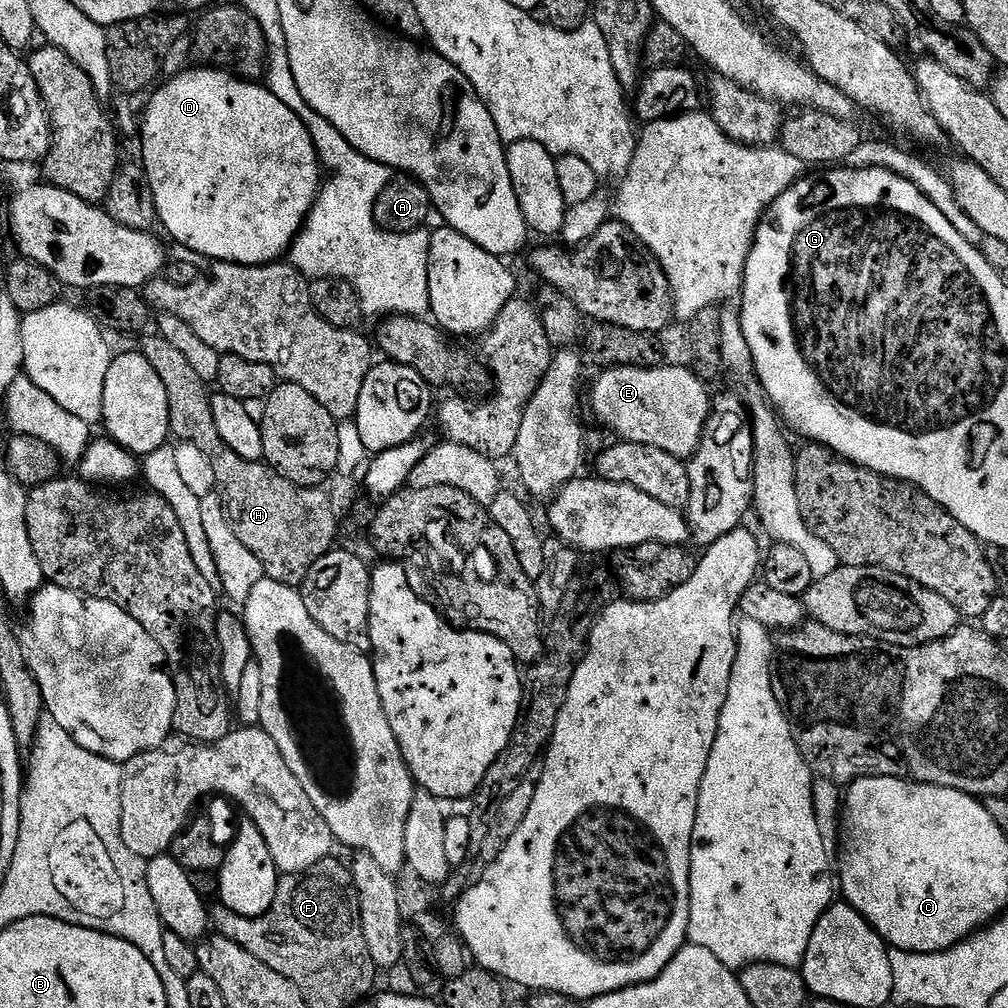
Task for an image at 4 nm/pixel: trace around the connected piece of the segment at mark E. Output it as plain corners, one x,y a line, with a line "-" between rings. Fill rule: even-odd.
665,362
659,368
639,368
638,366
622,366
606,368
601,376
592,384
592,408
596,416
612,432
617,432
621,441
642,446
658,446
658,450
666,450
666,454
674,454
674,458
687,461
696,453
704,430
708,427
708,415
712,413
713,397
708,396
709,385
699,380
691,367
679,368
676,364

